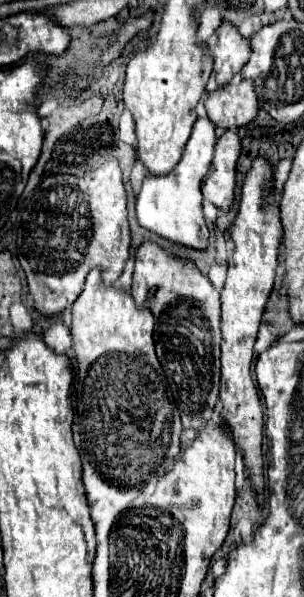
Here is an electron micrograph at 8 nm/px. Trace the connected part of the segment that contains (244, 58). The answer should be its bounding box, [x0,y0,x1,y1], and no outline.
[206,22,250,86]

